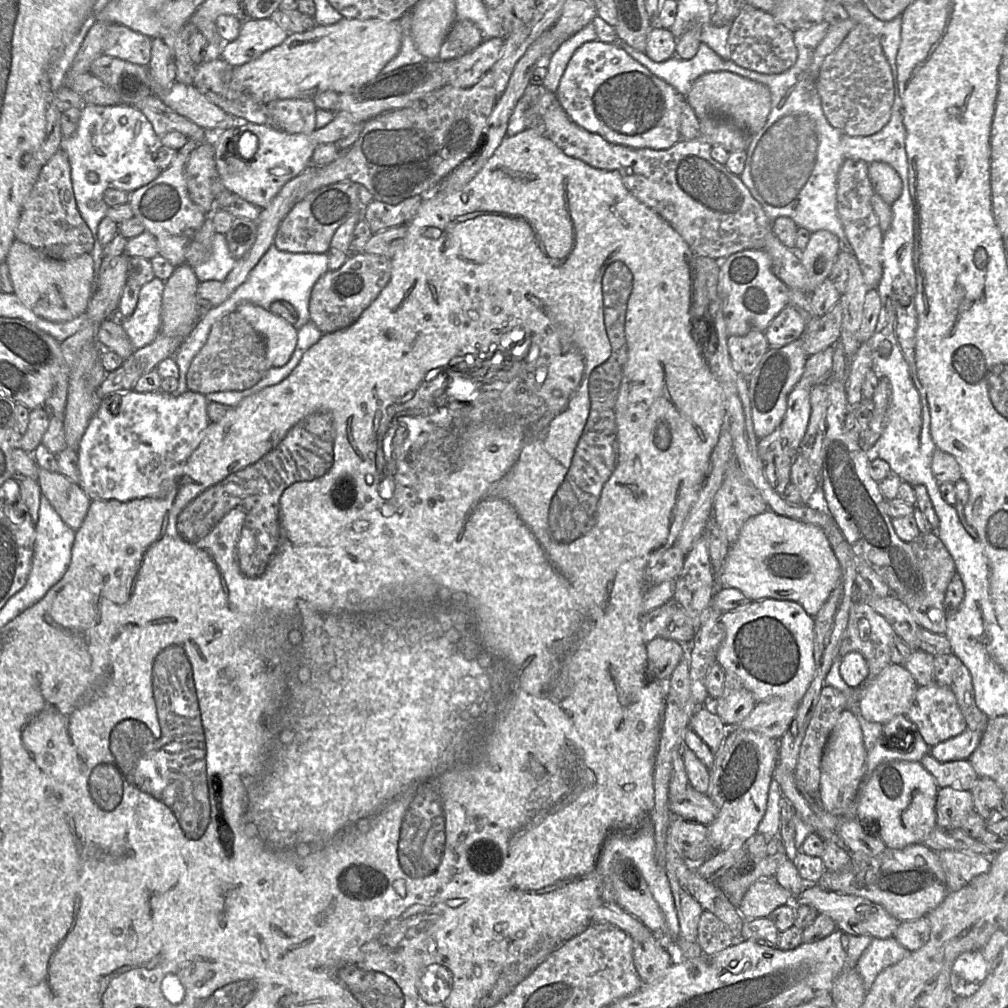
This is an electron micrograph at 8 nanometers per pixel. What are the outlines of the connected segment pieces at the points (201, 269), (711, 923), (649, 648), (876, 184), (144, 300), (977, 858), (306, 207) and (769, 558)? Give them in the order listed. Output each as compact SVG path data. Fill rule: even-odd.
M216 232L212 240L211 255L206 261L195 266L193 271L199 282L207 280L223 282L236 262L229 252L225 235Z
M703 910L698 924L697 942L706 955L716 954L731 945L735 938L730 928L715 914Z
M658 636L646 644L647 676L654 680L669 680L686 653L686 644Z
M876 161L868 164L868 175L874 191L891 206L902 193L902 180L887 163Z
M154 277L141 286L134 312L119 319L135 350L150 344L160 332L164 281Z
M954 850L940 851L938 856L949 892L959 891L977 875L988 872L993 858Z
M340 181L332 183L313 191L298 202L280 223L273 244L280 251L293 253L327 253L335 231L354 213L362 211L364 217L364 206L362 206L358 186L360 184L351 181Z
M767 509L765 512L749 518L743 524L737 540L729 546L722 570L717 578L717 586L738 589L751 602L768 598L794 601L814 617L839 584L841 575L840 564L822 528L804 524Z

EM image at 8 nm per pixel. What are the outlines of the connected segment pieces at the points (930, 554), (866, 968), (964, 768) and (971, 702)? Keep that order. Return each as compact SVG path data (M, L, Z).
M935 532L920 533L909 542L917 559L922 578L922 589L912 598L899 598L910 610L918 625L936 634L946 631L947 613L944 609L944 597L947 587L956 573L954 560Z
M873 938L871 944L862 953L856 969L863 979L866 990L873 985L877 976L910 954L895 938Z
M929 753L921 759L920 763L933 776L939 789L952 787L971 791L980 779L969 760L943 763Z
M953 653L935 655L933 667L935 681L954 693L967 728L984 732L989 718L976 705L969 670Z

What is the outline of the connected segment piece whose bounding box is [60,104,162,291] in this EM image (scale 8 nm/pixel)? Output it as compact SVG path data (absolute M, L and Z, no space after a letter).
M126 104L84 105L80 110L75 133L61 140L60 149L67 155L70 166L78 165L80 171L87 171L89 175L97 175L97 180L91 188L94 189L98 205L91 205L90 210L85 207L84 213L94 237L94 291L104 258L104 246L98 240L97 229L109 207L103 200L103 194L109 188L132 192L153 181L162 171L154 162L154 153L158 143L159 136L156 135L145 115L134 106Z

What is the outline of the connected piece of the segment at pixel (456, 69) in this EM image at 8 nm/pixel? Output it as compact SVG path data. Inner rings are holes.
M504 37L485 39L479 47L453 62L442 61L442 72L444 78L448 79L447 85L457 88L475 85L499 59L504 44Z

